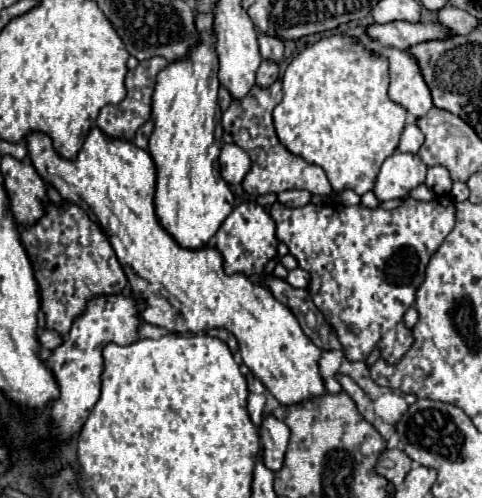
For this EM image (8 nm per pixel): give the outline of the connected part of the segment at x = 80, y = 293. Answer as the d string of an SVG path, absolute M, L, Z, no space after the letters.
M50 204L48 212L38 224L18 230L36 274L40 306L46 314L46 328L56 330L62 338L68 338L72 322L86 312L92 298L122 294L122 290L128 286L126 274L106 234L94 222L90 222L82 208L72 204L56 208Z

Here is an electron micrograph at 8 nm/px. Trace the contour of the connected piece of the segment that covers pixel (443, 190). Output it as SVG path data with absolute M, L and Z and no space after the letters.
M430 166L428 176L426 176L426 186L430 186L430 190L434 190L434 194L438 196L450 194L452 178L444 166Z

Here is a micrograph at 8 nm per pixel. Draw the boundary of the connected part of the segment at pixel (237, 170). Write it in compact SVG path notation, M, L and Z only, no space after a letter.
M224 144L220 152L220 172L228 184L240 184L250 172L250 156L236 144Z

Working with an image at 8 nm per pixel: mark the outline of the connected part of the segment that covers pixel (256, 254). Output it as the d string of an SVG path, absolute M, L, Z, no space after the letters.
M242 202L240 206L236 206L216 232L216 248L222 252L226 274L234 272L242 272L246 276L250 276L252 272L260 274L264 270L264 264L271 259L271 255L277 255L279 242L275 240L272 242L272 239L276 239L275 223L258 202Z

